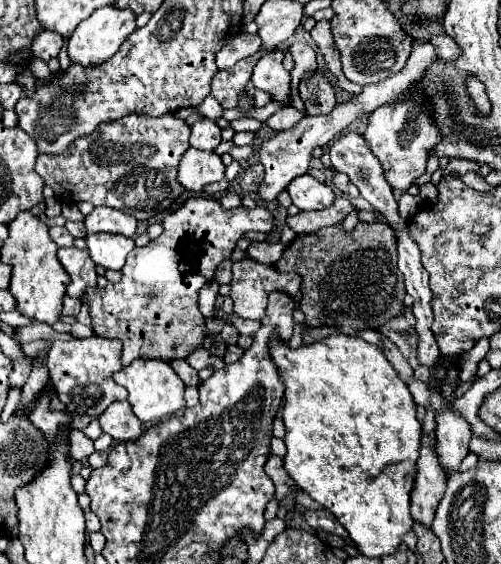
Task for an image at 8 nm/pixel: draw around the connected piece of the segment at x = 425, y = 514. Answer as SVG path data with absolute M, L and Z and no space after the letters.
M431 432L423 434L417 460L415 486L411 492L411 516L413 520L419 520L425 526L431 526L437 504L447 488L447 476L445 472L441 472L437 464L437 452L433 450L435 442L437 440Z

